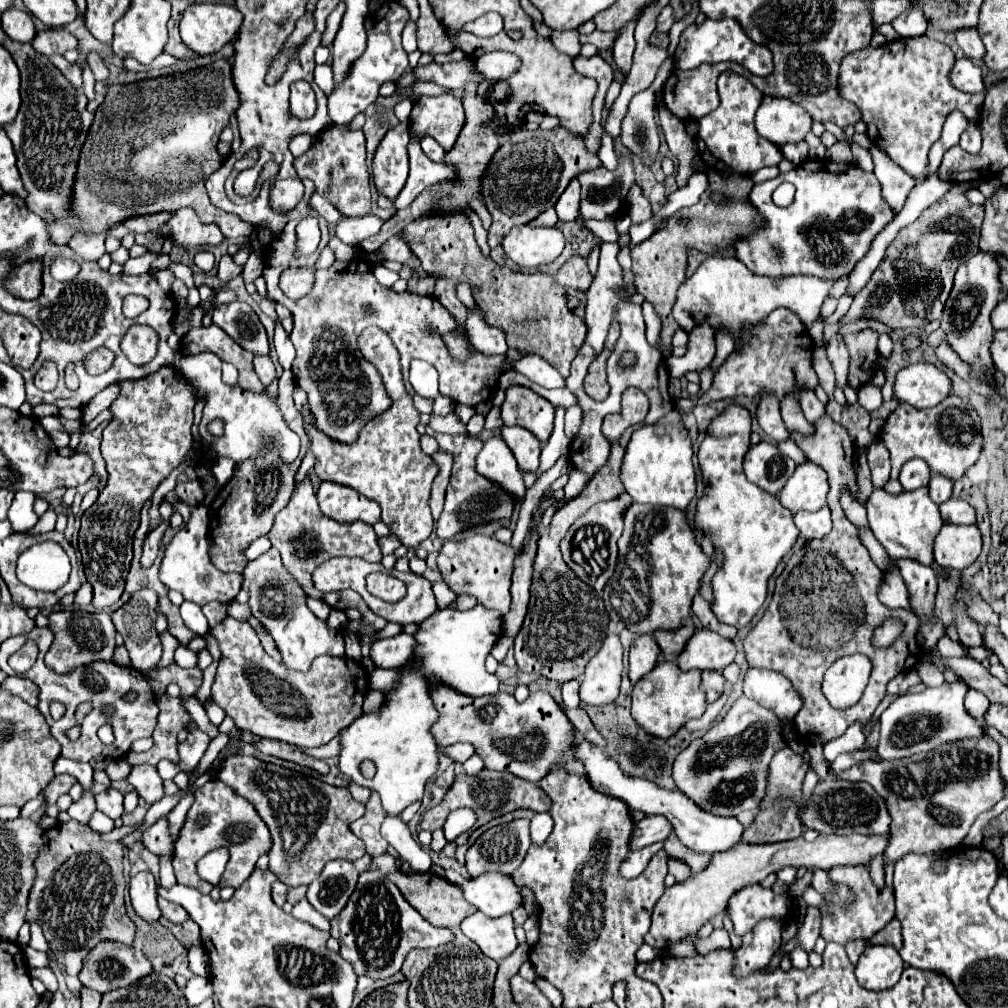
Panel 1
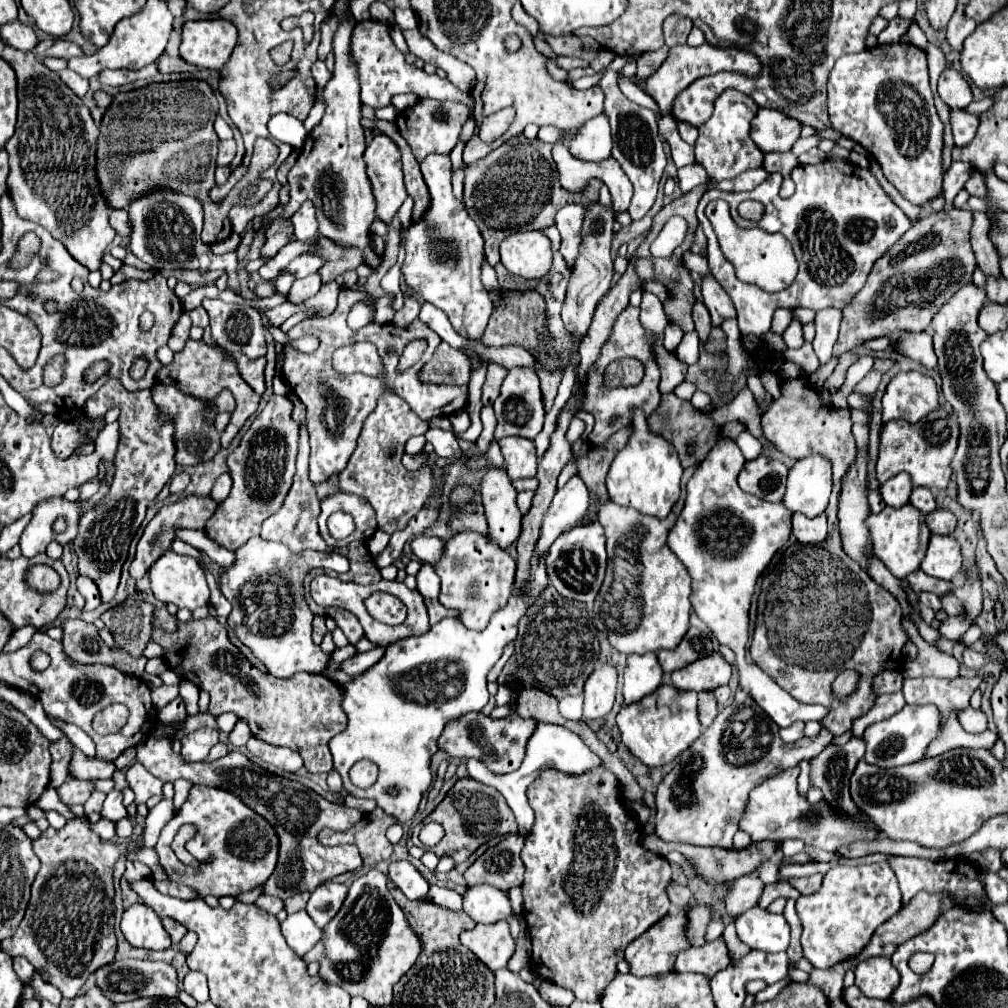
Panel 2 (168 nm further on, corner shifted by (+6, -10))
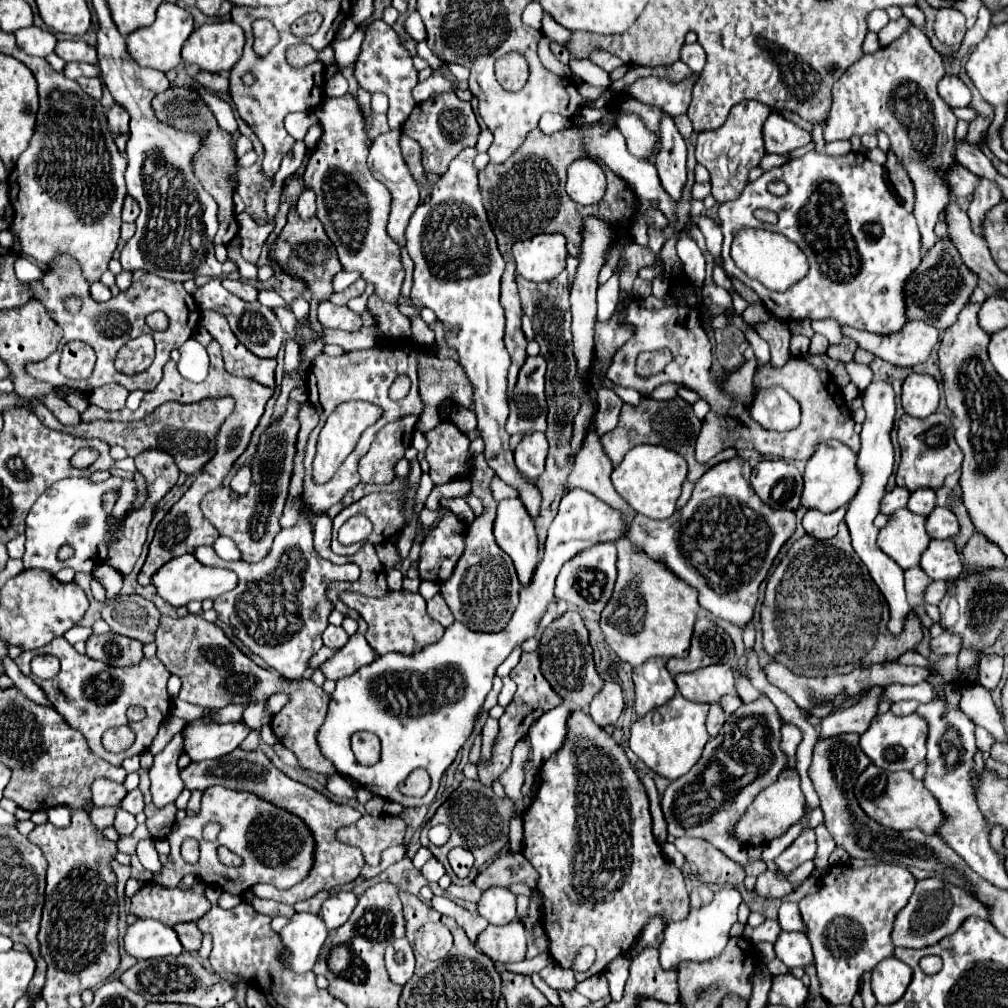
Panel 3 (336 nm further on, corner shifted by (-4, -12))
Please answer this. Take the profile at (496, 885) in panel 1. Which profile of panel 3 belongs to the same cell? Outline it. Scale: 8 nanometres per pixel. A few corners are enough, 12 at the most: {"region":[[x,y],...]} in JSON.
{"region":[[488,888],[478,914],[494,926],[516,918],[516,896]]}

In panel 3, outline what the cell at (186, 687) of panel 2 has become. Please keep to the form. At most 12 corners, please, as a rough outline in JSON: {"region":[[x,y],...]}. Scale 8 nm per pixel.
{"region":[[172,700],[172,714],[186,722],[200,718],[204,708]]}

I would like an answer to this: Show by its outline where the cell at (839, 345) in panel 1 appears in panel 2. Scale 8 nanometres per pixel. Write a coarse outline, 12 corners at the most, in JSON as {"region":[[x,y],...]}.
{"region":[[940,210],[874,264],[834,354],[926,330],[1000,276],[986,212]]}

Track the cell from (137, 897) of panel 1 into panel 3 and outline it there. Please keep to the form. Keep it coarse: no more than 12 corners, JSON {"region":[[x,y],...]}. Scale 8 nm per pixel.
{"region":[[136,920],[126,952],[148,960],[180,956],[176,932],[160,920]]}

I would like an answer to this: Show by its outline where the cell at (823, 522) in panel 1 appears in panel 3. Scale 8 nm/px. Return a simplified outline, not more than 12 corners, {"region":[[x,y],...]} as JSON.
{"region":[[846,508],[822,514],[806,510],[802,526],[818,540],[830,540],[838,532]]}

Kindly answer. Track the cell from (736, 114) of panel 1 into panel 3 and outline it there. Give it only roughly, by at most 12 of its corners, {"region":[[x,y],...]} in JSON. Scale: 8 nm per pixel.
{"region":[[756,100],[732,108],[724,126],[698,134],[696,160],[712,196],[734,200],[766,154]]}

